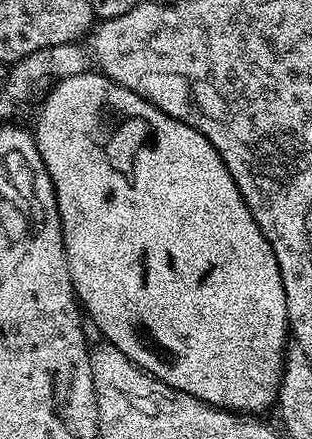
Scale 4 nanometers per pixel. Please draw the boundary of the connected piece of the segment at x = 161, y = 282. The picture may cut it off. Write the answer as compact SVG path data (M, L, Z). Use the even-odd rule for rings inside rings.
M97 71L72 75L72 79L64 79L64 83L55 87L46 97L42 110L38 112L32 132L34 141L38 144L40 159L44 159L44 167L54 184L74 294L78 296L79 306L84 310L85 316L97 325L103 338L124 351L124 355L128 355L133 365L168 387L192 395L203 405L214 405L218 409L229 409L243 415L265 414L265 409L269 405L271 408L278 400L282 356L285 355L288 344L284 283L280 279L276 255L272 255L268 239L264 239L256 219L252 219L252 211L248 211L216 147L212 147L212 143L208 143L208 139L200 135L200 131L188 127L183 121L177 121L175 117L169 117L151 101L128 91L128 87L120 87Z

